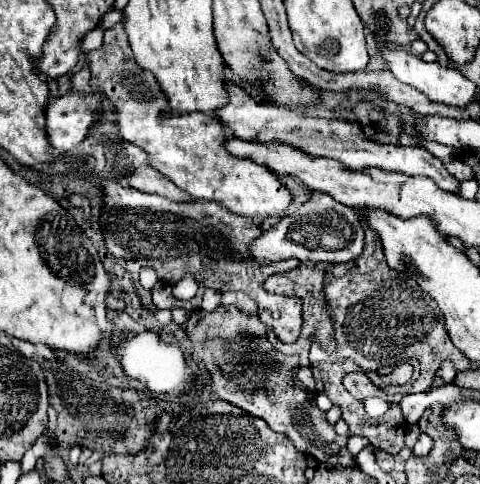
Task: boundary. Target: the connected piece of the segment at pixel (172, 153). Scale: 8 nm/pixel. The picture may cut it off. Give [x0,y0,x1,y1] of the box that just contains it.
[86,28,292,222]

